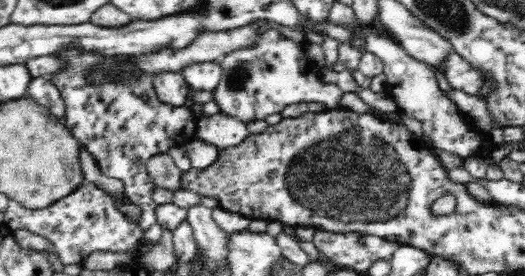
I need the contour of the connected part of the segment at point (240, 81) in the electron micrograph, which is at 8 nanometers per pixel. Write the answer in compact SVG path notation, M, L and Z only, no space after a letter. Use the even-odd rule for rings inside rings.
M276 29L262 33L258 42L228 53L218 62L222 75L214 91L214 101L222 115L228 115L244 124L264 121L266 117L281 114L284 107L295 103L323 103L326 109L340 107L345 94L335 83L324 83L318 77L318 66L312 62L304 45L284 37Z

